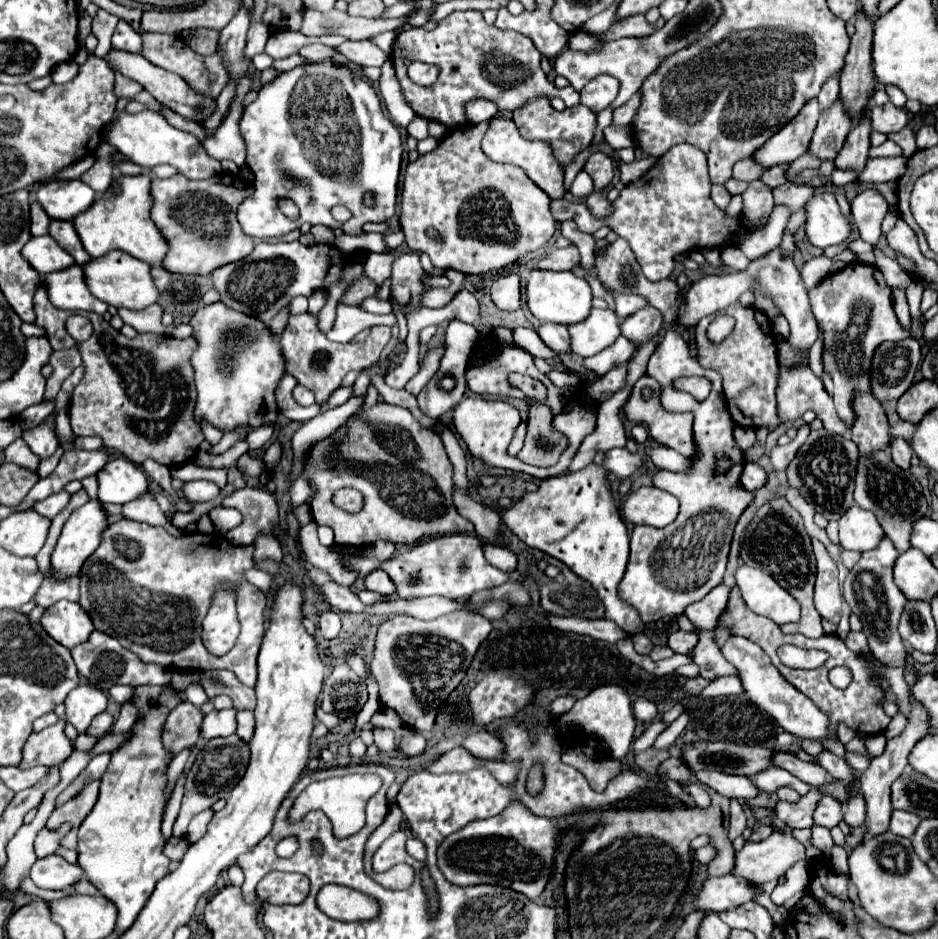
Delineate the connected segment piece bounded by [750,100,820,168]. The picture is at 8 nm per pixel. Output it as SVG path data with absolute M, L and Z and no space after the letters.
M810 100L794 120L790 120L776 136L772 136L772 140L768 140L768 144L764 144L764 148L760 148L760 152L756 152L756 156L750 158L762 168L792 164L808 150L818 116L818 100Z

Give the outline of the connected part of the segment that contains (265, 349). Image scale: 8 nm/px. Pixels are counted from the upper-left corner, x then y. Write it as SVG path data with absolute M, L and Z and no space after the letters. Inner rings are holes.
M222 302L200 306L196 314L190 318L190 324L194 328L192 336L198 340L198 350L192 356L192 366L196 372L196 388L198 388L198 400L194 410L196 420L208 420L220 426L224 432L232 430L242 422L248 422L252 430L256 430L264 422L274 422L278 416L278 408L274 402L274 388L280 376L284 374L284 360L280 354L280 344L272 338L270 330L256 318L230 310Z

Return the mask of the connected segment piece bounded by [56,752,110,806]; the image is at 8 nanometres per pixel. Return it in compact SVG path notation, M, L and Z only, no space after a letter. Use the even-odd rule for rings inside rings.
M102 752L102 754L94 756L94 758L90 760L90 764L86 766L86 770L82 772L82 776L78 776L78 778L56 798L56 806L72 800L72 796L74 796L78 790L82 790L88 782L98 780L98 778L104 774L104 770L108 768L108 764L110 764L110 752Z

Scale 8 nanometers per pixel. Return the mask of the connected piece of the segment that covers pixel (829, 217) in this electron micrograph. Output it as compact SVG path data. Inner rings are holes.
M822 190L812 194L808 204L804 204L804 212L806 236L816 248L828 248L848 238L850 222L840 214L838 202L832 192Z

